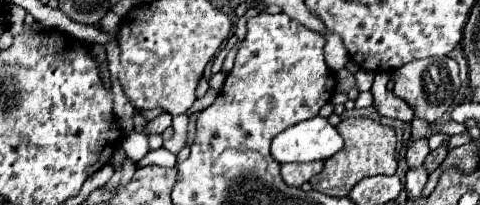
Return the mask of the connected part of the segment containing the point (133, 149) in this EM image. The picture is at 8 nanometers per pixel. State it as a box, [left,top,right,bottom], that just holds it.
[123,133,149,163]

